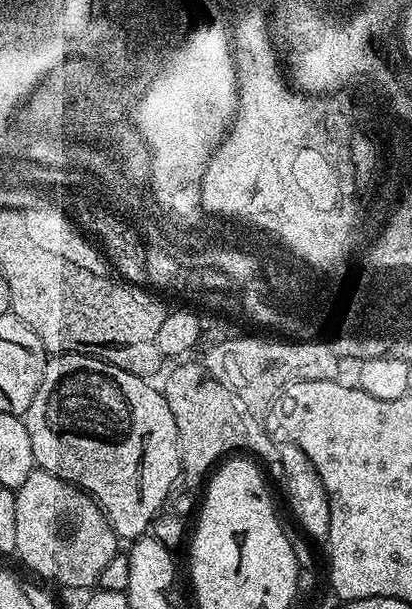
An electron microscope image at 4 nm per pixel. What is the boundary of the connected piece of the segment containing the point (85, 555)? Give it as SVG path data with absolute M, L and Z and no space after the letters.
M34 469L16 492L16 554L35 574L53 583L92 588L107 561L119 553L117 534L100 505L74 483L40 469Z

